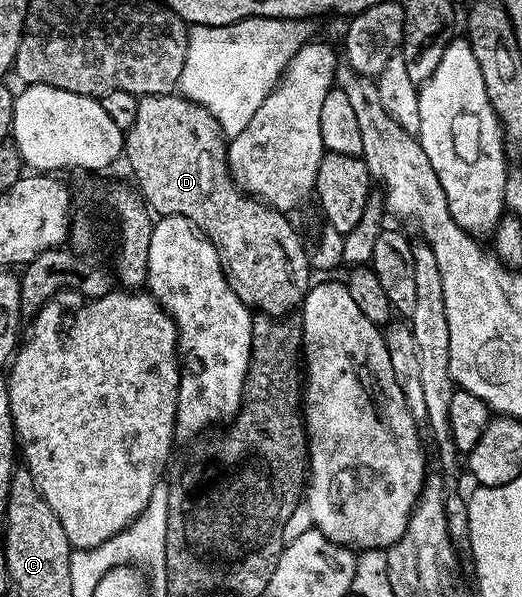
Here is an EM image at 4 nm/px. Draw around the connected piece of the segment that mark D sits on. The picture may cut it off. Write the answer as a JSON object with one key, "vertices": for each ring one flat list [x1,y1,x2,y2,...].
{"vertices":[[166,93,140,97,137,103,137,119,133,127,125,130,123,145,125,162,131,168,139,184,137,193,148,210,159,217,184,217,189,219,217,251,217,259,229,287,248,309,276,319,286,318,300,308,307,290,313,284,309,253,303,250,303,241,291,226,291,217,264,205,257,197,243,192,231,178,227,168,228,142,219,132,219,124,200,105,182,95]]}

